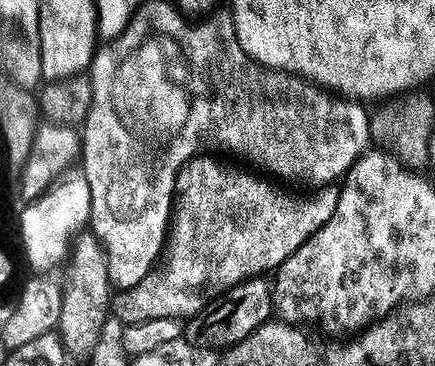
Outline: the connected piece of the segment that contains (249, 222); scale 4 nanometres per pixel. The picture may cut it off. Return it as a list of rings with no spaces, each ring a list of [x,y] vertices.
[[[193,159],[178,177],[175,214],[172,217],[167,250],[159,266],[141,284],[124,292],[126,324],[160,321],[164,318],[188,320],[200,316],[211,301],[220,300],[241,283],[275,272],[313,234],[322,231],[336,213],[336,194],[317,193],[314,194],[317,195],[314,199],[300,199],[297,195],[280,191],[285,189],[252,170],[236,171],[233,167],[216,163],[215,159]]]

